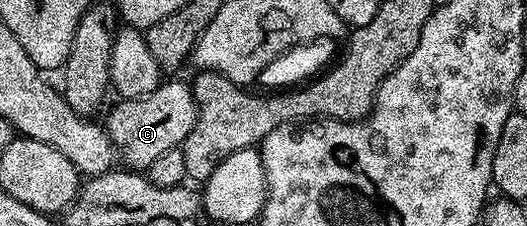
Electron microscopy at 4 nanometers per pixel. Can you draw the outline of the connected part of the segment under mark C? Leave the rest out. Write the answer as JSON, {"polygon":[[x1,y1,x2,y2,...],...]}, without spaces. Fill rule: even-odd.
{"polygon":[[180,80,161,83,155,92,142,98,120,100,117,108,108,116,106,131,119,159,125,160,132,170,146,170,154,158,166,150,181,147,196,121,196,99,191,83]]}

